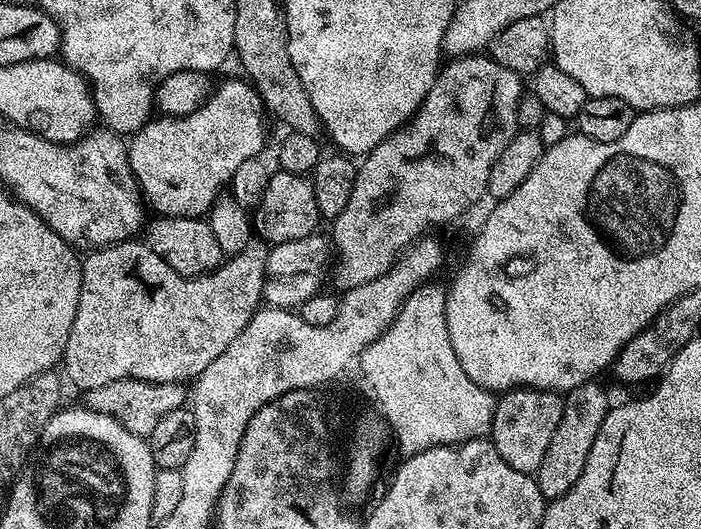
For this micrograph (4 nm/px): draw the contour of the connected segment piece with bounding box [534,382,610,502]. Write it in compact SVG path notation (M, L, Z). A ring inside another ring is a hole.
M596 382L571 388L563 397L563 401L564 409L558 422L558 430L554 430L554 438L550 438L550 446L546 446L546 458L542 458L542 466L538 466L534 474L538 490L548 502L559 500L570 491L574 482L578 482L586 466L590 446L594 446L594 438L598 438L598 430L610 407L607 394L596 385Z

